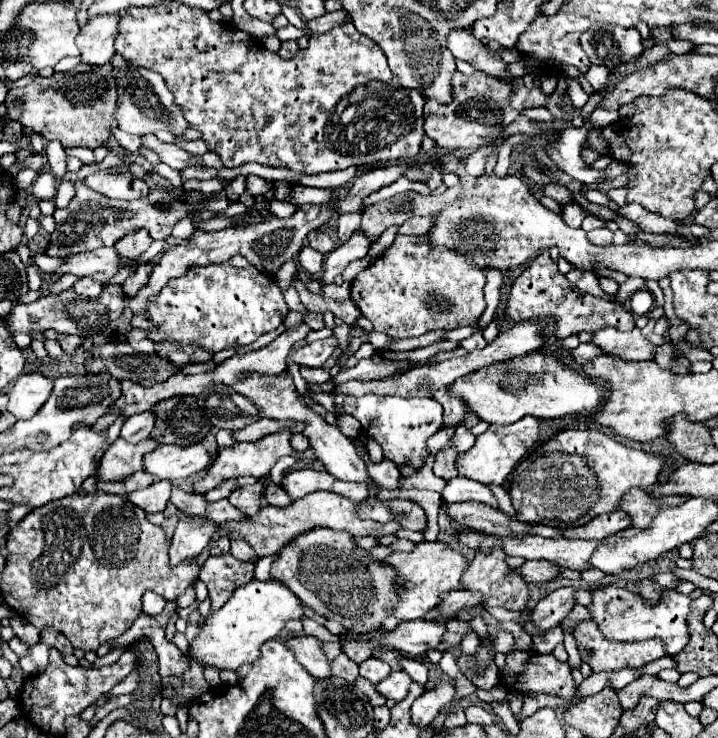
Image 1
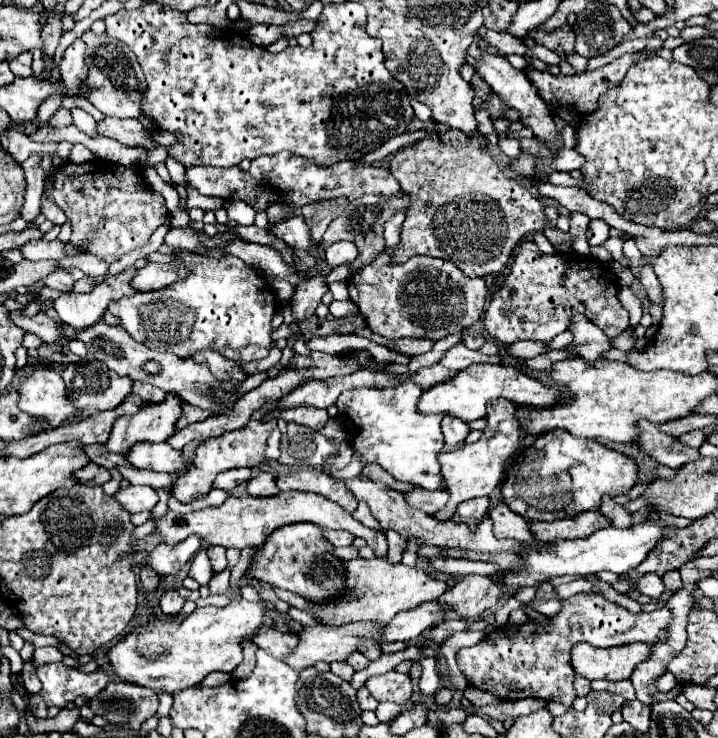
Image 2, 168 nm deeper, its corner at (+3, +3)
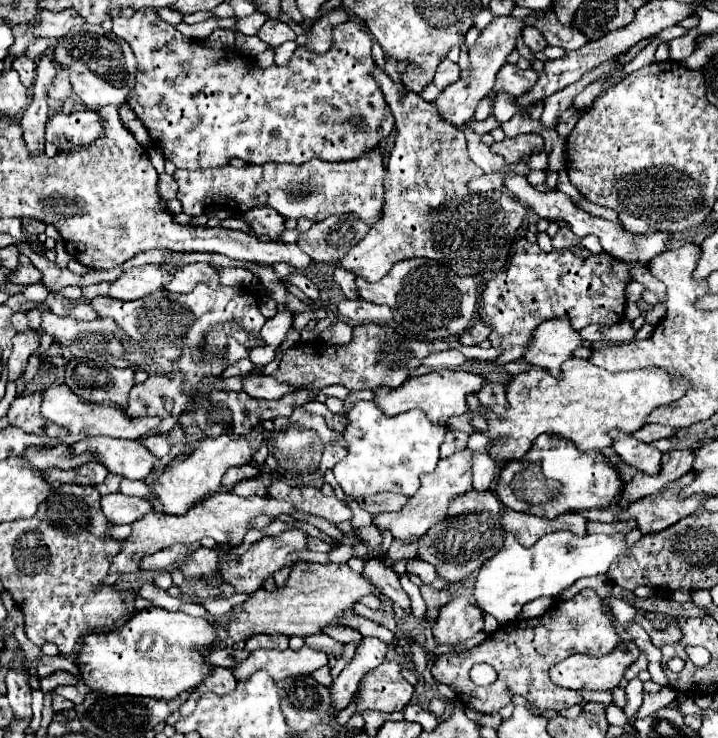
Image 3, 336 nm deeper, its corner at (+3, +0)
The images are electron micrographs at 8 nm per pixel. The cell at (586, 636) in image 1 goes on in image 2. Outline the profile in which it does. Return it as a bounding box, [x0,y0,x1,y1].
[572,642,652,680]

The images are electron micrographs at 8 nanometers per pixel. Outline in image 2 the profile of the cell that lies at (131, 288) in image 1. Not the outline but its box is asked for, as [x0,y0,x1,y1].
[132,262,178,292]

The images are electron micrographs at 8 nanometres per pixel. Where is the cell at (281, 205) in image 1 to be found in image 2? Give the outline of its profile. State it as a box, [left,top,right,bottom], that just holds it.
[302,198,350,244]

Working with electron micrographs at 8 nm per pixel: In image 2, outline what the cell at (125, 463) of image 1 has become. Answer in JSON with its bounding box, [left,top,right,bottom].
[106,392,180,456]

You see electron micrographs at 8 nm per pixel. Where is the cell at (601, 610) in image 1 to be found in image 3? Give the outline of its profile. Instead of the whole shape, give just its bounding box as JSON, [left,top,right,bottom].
[432,589,620,713]

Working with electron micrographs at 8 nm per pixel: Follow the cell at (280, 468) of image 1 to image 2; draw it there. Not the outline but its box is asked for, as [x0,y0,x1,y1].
[266,429,281,460]

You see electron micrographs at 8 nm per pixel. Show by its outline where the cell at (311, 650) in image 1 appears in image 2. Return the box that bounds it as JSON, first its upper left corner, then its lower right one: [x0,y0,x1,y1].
[254,630,300,660]

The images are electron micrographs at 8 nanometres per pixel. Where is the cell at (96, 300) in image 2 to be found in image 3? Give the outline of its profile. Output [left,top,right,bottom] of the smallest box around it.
[110,265,172,301]

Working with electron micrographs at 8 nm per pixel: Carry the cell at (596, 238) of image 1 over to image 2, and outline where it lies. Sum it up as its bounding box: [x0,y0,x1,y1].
[602,236,628,266]

